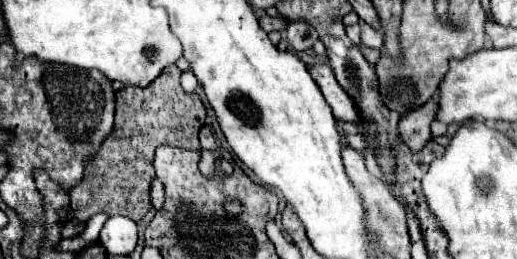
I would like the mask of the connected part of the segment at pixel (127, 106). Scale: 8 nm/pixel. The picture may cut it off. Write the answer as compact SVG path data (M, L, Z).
M173 64L149 84L149 88L123 88L115 94L115 128L103 140L101 148L85 162L85 178L71 190L71 210L75 218L89 220L94 214L105 212L109 217L129 216L139 222L151 208L149 182L153 174L153 154L161 144L185 146L199 150L199 128L207 114L197 94L185 94L181 88L181 70Z

